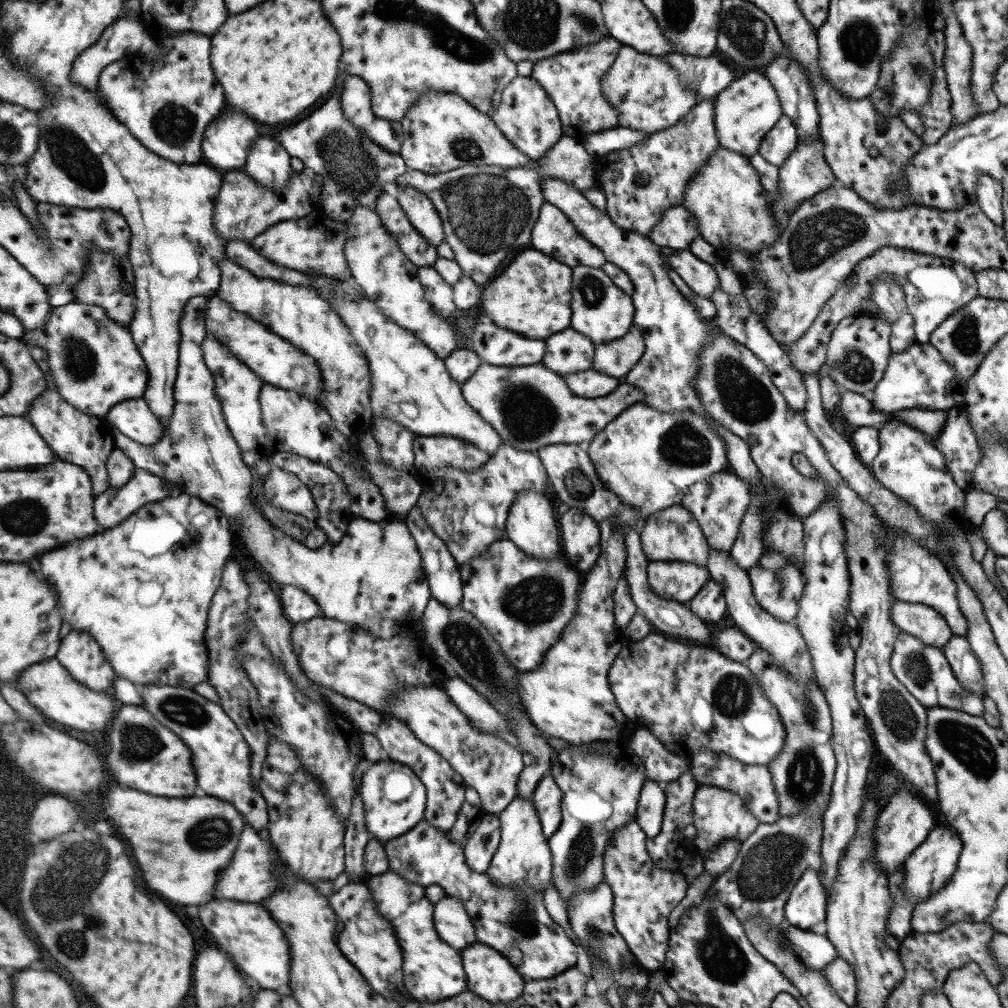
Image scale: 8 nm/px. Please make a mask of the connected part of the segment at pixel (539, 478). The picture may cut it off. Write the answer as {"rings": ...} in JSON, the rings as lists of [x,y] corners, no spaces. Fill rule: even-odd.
{"rings":[[[502,440],[497,450],[479,468],[467,471],[441,467],[435,470],[413,471],[422,486],[422,492],[415,506],[419,509],[420,515],[428,527],[445,543],[446,549],[458,565],[483,552],[488,544],[506,538],[505,521],[509,507],[515,501],[517,493],[535,490],[537,493],[546,495],[544,490],[548,485],[546,470],[537,455],[511,448]]]}

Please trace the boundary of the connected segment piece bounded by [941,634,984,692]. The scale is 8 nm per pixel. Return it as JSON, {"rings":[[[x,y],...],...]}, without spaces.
{"rings":[[[951,634],[941,650],[963,688],[969,692],[984,692],[981,665],[969,648],[966,637]]]}

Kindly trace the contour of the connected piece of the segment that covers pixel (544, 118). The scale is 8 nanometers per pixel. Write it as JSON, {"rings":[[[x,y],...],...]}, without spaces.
{"rings":[[[517,75],[503,87],[498,107],[489,116],[503,136],[532,161],[539,160],[555,148],[557,139],[562,135],[561,122],[552,100],[531,77]]]}

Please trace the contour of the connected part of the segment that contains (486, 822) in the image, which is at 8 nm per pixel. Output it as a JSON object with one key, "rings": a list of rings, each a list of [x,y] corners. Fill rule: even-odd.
{"rings":[[[486,813],[463,847],[465,865],[475,873],[486,873],[499,840],[499,816]]]}

